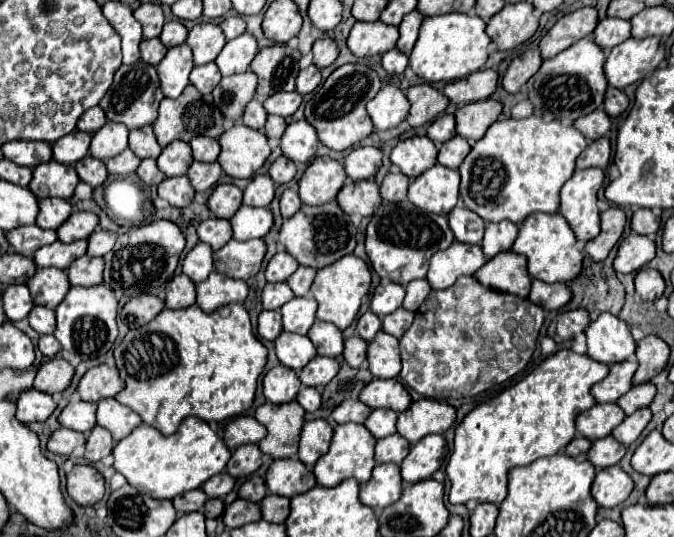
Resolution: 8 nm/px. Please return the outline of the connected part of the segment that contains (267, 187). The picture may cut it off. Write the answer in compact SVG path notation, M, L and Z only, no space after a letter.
M255 175L243 191L243 203L251 207L269 207L275 197L275 185L269 175Z

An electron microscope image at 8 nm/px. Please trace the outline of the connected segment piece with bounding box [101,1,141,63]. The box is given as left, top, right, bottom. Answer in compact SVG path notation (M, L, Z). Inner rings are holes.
M107 1L101 7L105 19L121 37L123 49L123 63L135 63L141 59L139 43L141 43L141 25L133 19L131 7L123 5L121 1Z

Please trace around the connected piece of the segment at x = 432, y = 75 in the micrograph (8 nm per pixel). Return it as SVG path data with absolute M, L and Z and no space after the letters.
M447 13L439 17L425 17L419 39L409 55L411 69L427 83L455 81L479 71L487 61L489 37L485 33L485 21L473 13Z

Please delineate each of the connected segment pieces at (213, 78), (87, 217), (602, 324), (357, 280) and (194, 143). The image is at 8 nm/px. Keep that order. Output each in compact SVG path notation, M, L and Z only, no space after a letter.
M207 63L207 65L201 65L201 67L193 67L193 71L189 75L189 81L199 91L211 93L217 87L217 83L221 81L221 73L219 73L215 63Z
M73 211L69 219L57 229L57 237L63 243L71 243L77 239L87 239L95 227L99 225L99 217L89 211Z
M601 313L595 321L591 321L585 329L585 335L589 345L587 355L605 365L625 361L633 357L637 349L627 323L611 313Z
M345 255L343 259L319 269L315 275L315 281L311 285L311 295L319 303L317 319L333 323L341 331L347 329L359 311L361 299L369 293L369 285L371 285L369 267L363 259L359 259L355 255Z
M195 137L189 141L193 149L193 159L195 161L215 161L219 155L219 143L217 139L211 137Z

